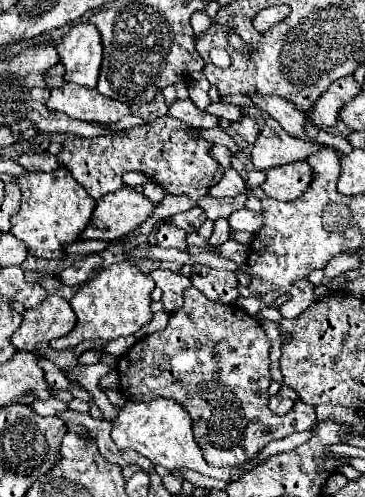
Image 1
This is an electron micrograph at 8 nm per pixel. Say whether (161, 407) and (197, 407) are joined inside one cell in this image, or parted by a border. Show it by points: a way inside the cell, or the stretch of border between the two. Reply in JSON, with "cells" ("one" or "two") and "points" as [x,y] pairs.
{"cells":"two","points":[[127,401],[151,402],[156,398],[177,400],[191,416],[194,436],[196,442],[200,445],[204,460],[210,466],[233,468],[234,470]]}

